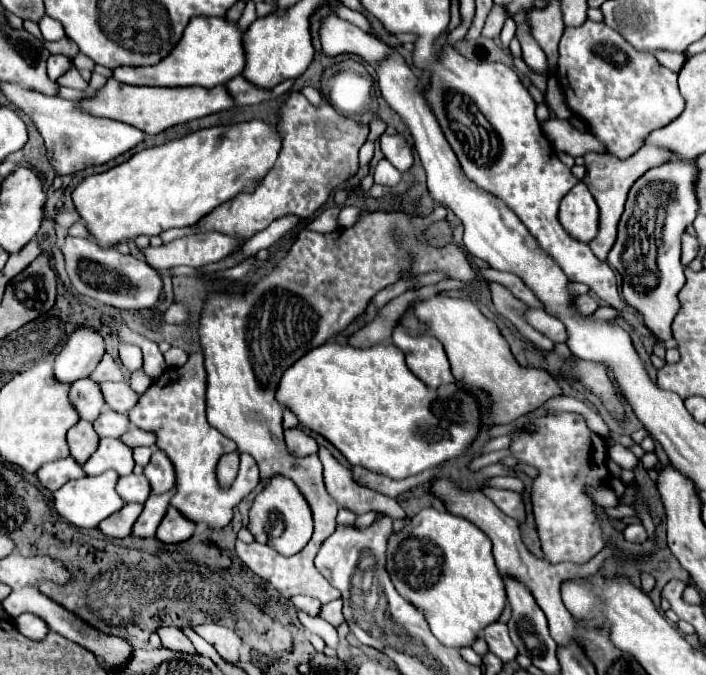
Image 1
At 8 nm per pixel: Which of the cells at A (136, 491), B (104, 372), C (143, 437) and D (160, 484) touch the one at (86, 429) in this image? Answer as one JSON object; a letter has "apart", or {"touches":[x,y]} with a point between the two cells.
{"A":"apart","B":"apart","C":"apart","D":"apart"}

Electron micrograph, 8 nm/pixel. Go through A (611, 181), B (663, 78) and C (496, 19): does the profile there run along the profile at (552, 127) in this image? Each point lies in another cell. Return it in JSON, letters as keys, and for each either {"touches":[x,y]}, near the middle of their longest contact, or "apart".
{"A":{"touches":[594,152]},"B":{"touches":[598,140]},"C":"apart"}

